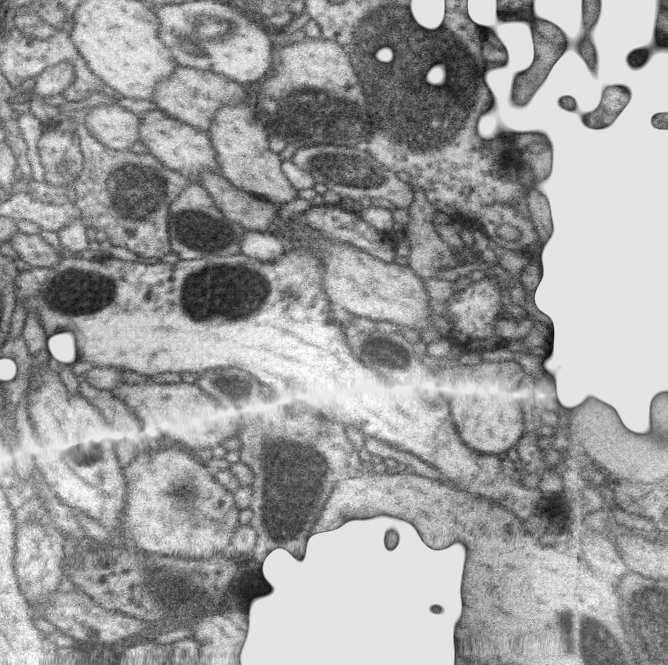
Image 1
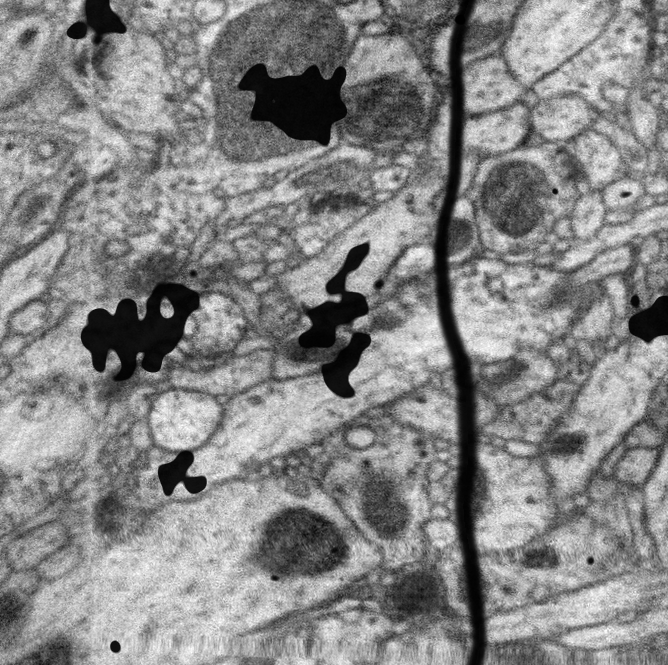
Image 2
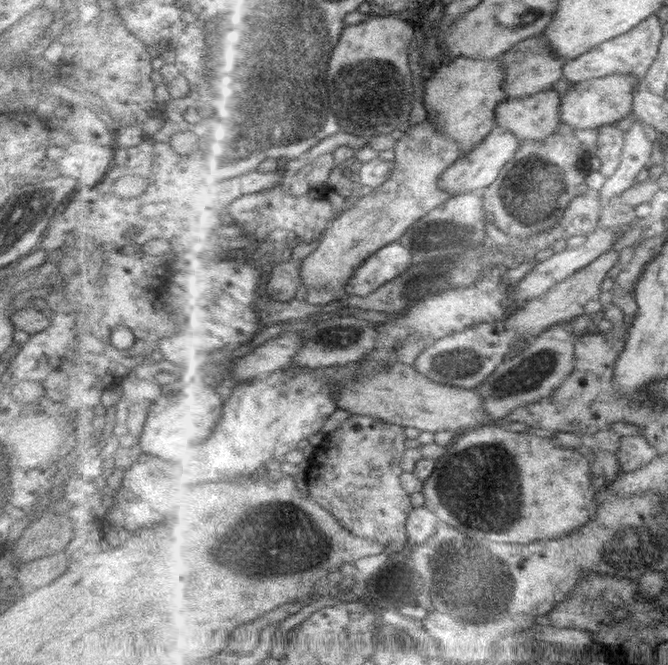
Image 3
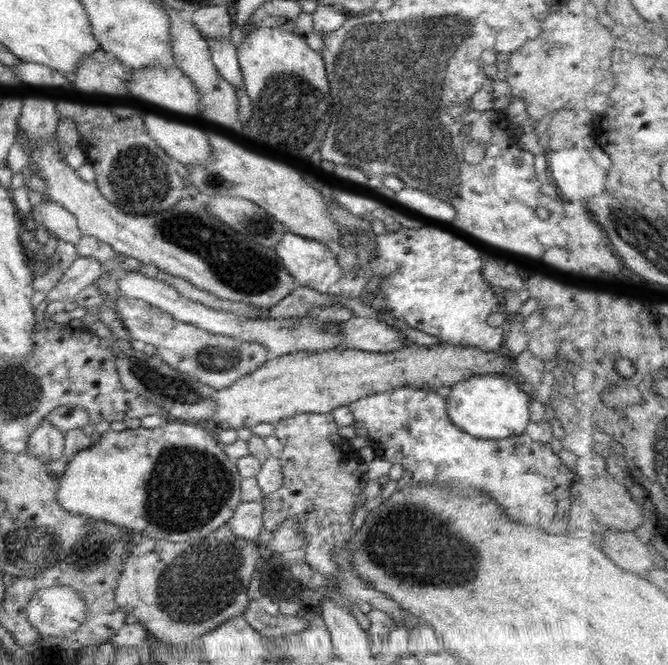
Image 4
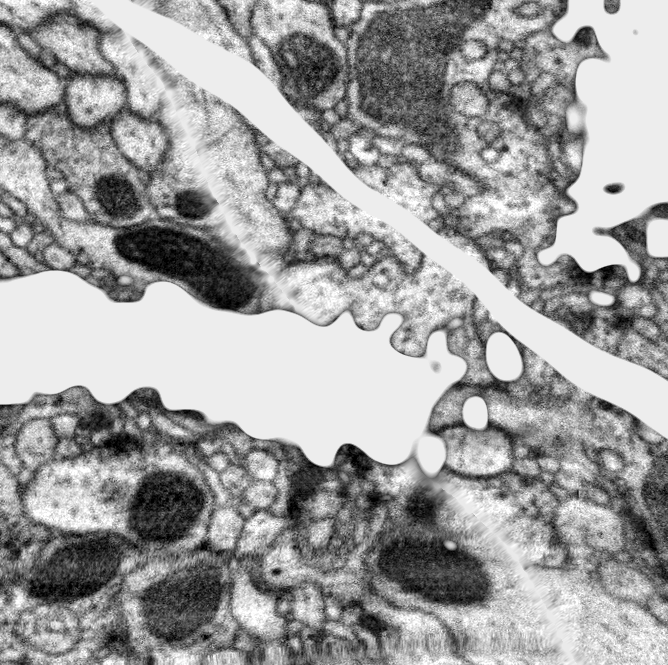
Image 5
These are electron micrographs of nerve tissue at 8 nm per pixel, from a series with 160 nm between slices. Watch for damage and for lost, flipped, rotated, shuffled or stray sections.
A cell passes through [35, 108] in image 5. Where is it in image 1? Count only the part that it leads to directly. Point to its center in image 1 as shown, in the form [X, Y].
[111, 126]

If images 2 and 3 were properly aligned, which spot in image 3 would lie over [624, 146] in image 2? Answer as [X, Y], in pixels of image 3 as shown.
[643, 141]

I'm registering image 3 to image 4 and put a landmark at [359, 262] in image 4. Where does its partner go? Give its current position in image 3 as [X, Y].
[314, 271]

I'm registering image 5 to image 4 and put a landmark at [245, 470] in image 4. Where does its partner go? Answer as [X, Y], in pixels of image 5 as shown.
[226, 485]

